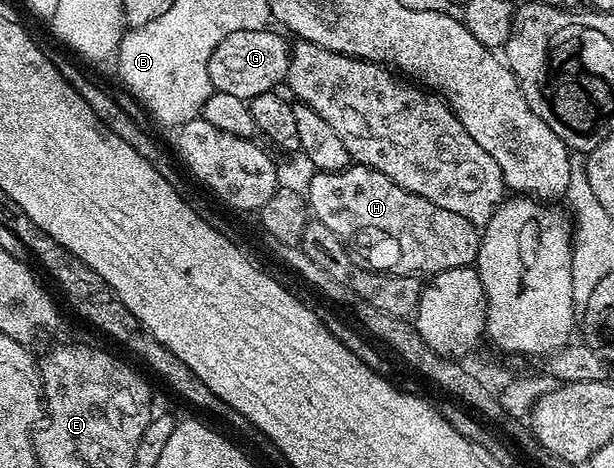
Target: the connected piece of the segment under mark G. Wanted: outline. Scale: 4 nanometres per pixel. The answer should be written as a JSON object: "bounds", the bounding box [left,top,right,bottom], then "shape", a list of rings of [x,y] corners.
{"bounds":[208,29,290,100],"shape":[[[271,29],[228,33],[216,45],[210,58],[208,73],[215,91],[232,93],[232,97],[249,100],[260,93],[275,90],[285,80],[290,64],[290,47]]]}

